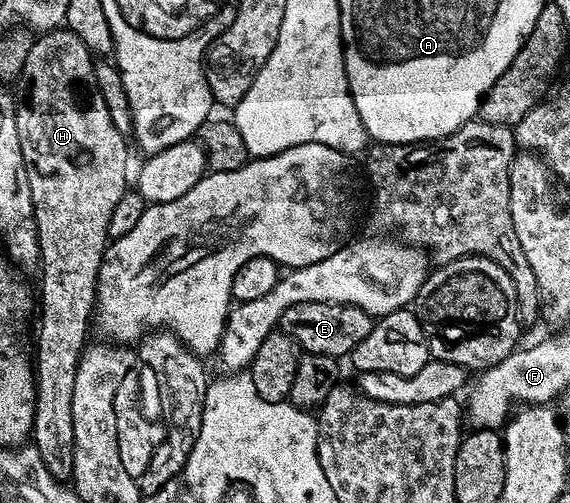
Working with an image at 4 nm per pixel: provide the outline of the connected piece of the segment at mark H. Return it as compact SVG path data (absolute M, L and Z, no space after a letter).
M60 28L53 29L49 32L40 33L29 45L27 62L24 63L22 79L29 83L29 92L25 100L18 101L16 110L16 130L19 133L19 146L23 154L23 162L27 170L27 178L31 186L31 202L35 206L35 226L37 227L37 237L39 238L39 250L41 259L39 269L41 268L41 325L37 328L37 360L35 356L35 387L37 393L33 399L33 430L31 433L32 447L39 450L39 458L43 458L43 466L51 470L55 479L65 482L72 477L73 467L75 466L75 421L71 418L71 397L75 394L75 370L81 361L81 354L87 347L85 339L91 332L91 321L95 316L95 307L97 305L97 278L99 276L99 266L105 257L105 250L110 243L108 226L111 222L111 214L115 211L115 206L123 198L127 191L125 179L129 176L129 148L127 137L119 134L111 116L107 111L106 103L103 102L101 95L94 93L89 106L81 106L73 92L73 88L83 80L89 80L92 75L93 56L89 48L83 45L79 36L73 31Z

